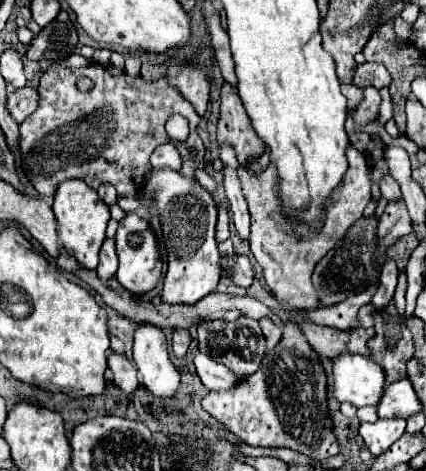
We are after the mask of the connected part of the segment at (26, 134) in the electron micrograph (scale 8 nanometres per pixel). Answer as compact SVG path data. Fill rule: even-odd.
M52 63L40 79L38 85L40 91L40 105L38 109L26 117L26 121L20 125L20 151L22 151L22 167L26 167L28 171L28 179L32 181L34 189L40 195L54 195L58 183L66 181L66 179L82 179L86 181L92 189L98 189L104 183L110 183L116 187L118 195L122 197L138 197L140 205L154 205L154 201L150 197L144 197L144 185L148 179L148 173L152 171L150 163L150 153L162 145L172 141L166 131L164 131L164 123L172 113L180 113L188 119L190 123L190 135L186 143L180 141L172 141L174 145L178 145L180 157L182 157L182 169L180 173L188 179L194 179L194 173L198 169L204 169L204 145L202 139L196 133L196 127L200 123L200 115L192 109L192 105L188 103L188 99L168 83L166 77L160 77L156 81L146 81L144 77L130 77L126 73L120 75L112 75L110 69L106 65L100 63L90 63L82 69L70 69L62 63ZM80 77L90 77L94 81L94 87L86 93L82 93L76 87L76 81ZM188 147L196 147L198 157L192 159Z

